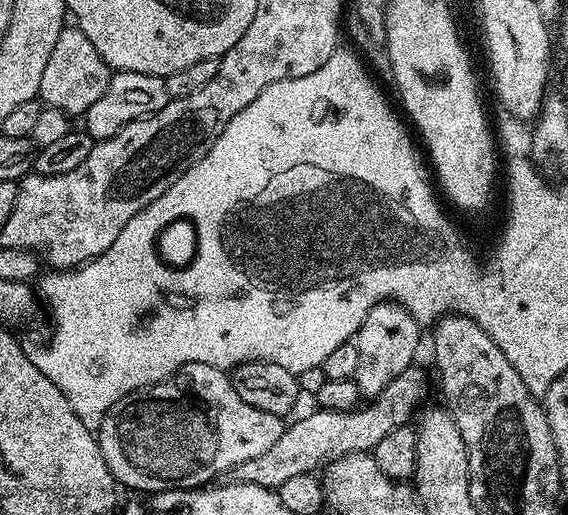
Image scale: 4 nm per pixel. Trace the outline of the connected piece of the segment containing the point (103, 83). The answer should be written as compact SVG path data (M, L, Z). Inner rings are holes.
M66 25L60 37L56 37L52 57L48 57L48 66L44 68L44 77L40 77L38 94L46 107L54 107L71 117L82 117L93 103L104 97L111 74L112 68L100 53L96 53L96 45L92 45L76 25Z

